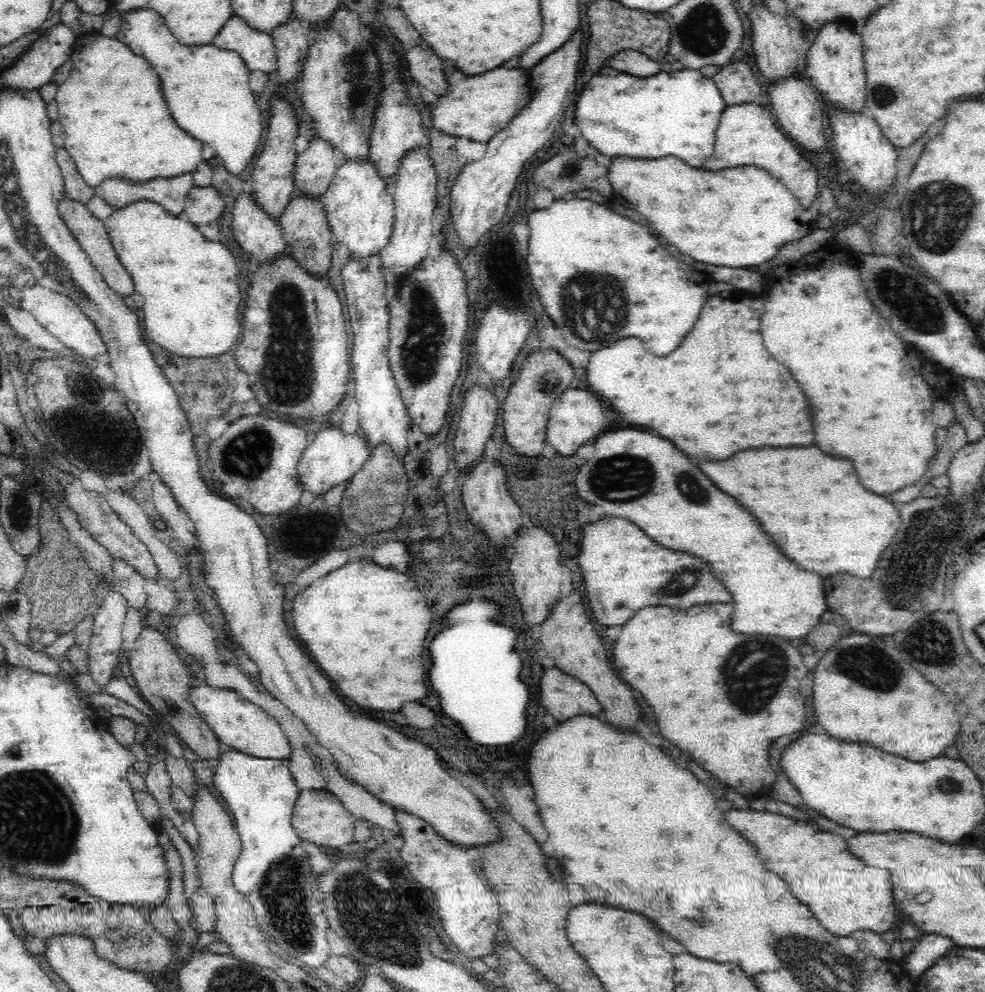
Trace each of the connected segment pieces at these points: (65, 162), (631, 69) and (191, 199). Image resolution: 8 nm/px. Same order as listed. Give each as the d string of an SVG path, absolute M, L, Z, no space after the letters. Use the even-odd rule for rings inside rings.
M65 148L57 149L56 160L65 180L65 196L75 202L87 205L95 195L95 189L81 177L76 163Z
M626 49L615 54L609 61L607 66L618 70L619 72L628 72L632 76L654 76L664 69L661 62L650 58L643 52Z
M194 186L190 188L187 198L183 216L197 226L219 219L225 208L225 203L213 186Z

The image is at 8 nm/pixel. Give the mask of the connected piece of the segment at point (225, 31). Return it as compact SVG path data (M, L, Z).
M232 14L214 36L218 48L238 52L247 69L260 70L267 75L277 70L277 54L270 32L252 28L241 16Z

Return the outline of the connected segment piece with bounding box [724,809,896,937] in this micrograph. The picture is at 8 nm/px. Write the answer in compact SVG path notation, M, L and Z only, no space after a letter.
M730 810L724 816L756 846L766 868L782 876L788 886L794 886L792 894L812 910L826 930L836 936L850 937L856 930L881 934L892 928L896 920L896 906L890 874L866 864L862 866L862 862L848 852L846 838L818 832L807 822L767 810Z

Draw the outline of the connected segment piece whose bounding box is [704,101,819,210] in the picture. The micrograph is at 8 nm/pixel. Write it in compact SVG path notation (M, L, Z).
M759 101L754 103L735 104L727 106L720 116L720 124L716 129L716 144L710 160L704 164L704 170L732 168L740 164L754 165L764 168L774 178L782 180L793 195L798 198L800 205L808 210L817 200L818 172L812 162L798 151L792 141L777 125L777 121L764 109Z

